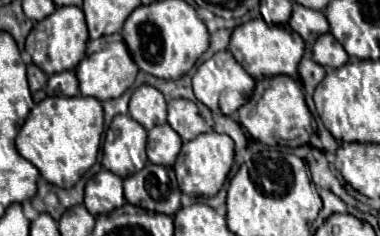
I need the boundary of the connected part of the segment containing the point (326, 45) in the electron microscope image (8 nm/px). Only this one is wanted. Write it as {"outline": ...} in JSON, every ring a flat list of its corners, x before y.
{"outline":[[330,32,322,34,314,42,314,46,312,46,312,58,320,66,324,66,324,68,340,68,340,66,344,66,350,60,348,52,340,46,340,42,336,42,336,38]]}

